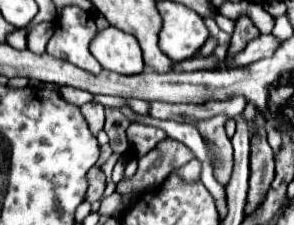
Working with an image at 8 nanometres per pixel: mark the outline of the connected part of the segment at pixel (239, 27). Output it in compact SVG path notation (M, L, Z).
M240 17L236 21L236 31L232 35L232 43L230 43L230 49L228 49L228 55L226 55L226 61L232 63L234 55L240 53L252 39L256 39L260 33L258 29L252 25L252 21L248 17Z

